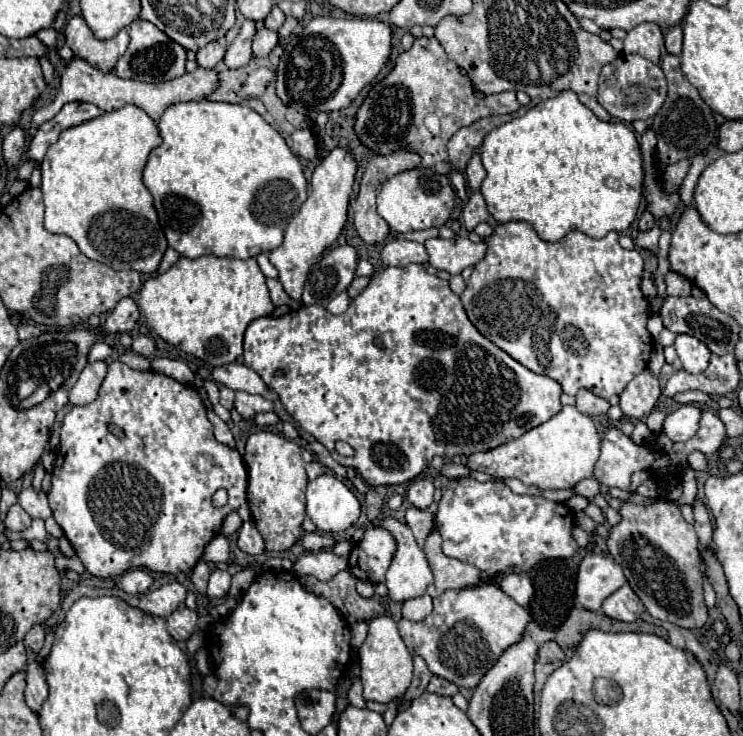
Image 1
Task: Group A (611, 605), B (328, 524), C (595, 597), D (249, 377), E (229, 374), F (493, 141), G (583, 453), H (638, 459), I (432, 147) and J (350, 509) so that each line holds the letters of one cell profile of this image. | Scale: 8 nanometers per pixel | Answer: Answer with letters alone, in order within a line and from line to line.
A
B J
C
D E
F
G
H
I

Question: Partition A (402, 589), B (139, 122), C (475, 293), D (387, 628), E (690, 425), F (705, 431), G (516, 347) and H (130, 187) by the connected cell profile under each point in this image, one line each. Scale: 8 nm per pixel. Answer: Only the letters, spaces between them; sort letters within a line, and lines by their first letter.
A
B H
C G
D
E
F

